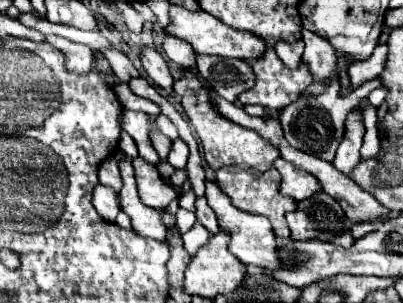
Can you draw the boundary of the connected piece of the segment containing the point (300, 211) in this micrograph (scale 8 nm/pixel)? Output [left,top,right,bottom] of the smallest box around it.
[286,192,348,242]

